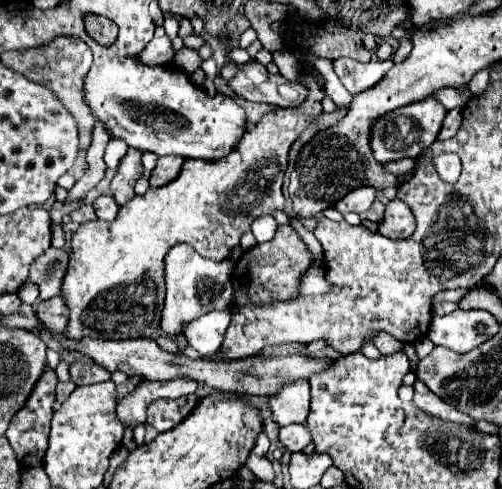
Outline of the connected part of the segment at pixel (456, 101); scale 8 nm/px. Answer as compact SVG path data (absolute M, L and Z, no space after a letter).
M439 88L431 94L431 98L439 100L439 104L443 104L443 108L453 110L453 108L463 108L467 104L467 100L471 98L471 92L459 92L457 88Z

